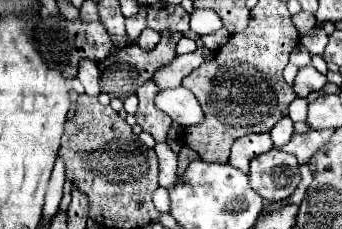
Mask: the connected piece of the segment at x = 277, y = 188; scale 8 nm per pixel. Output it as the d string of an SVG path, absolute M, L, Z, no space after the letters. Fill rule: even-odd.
M272 148L250 162L250 184L268 202L290 198L300 184L296 156Z

